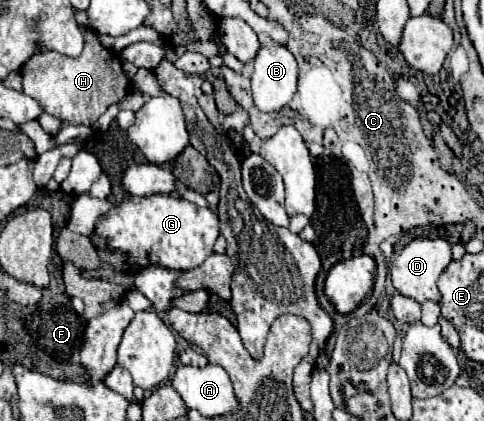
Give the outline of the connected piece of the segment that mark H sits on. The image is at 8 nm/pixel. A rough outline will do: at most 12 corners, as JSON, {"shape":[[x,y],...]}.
{"shape":[[83,28],[79,58],[39,52],[23,92],[91,126],[129,92],[119,58]]}

